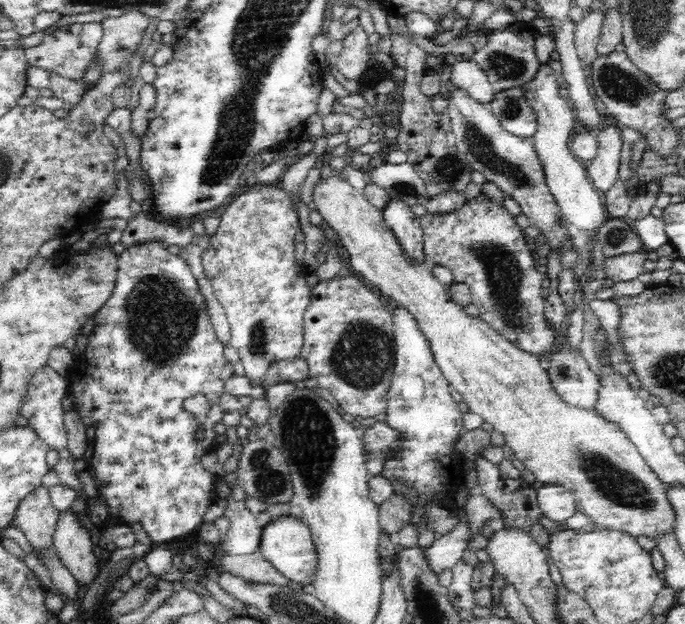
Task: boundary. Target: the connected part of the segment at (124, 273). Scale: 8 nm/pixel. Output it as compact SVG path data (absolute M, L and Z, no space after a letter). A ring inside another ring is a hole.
M148 242L142 246L130 246L125 252L118 256L117 260L117 277L112 294L92 316L95 323L93 332L88 338L88 343L82 354L76 359L76 366L70 368L66 373L69 382L69 393L74 398L74 410L80 414L82 423L87 428L96 428L94 440L94 452L92 461L90 462L90 470L94 474L93 478L97 488L97 495L104 500L106 508L108 508L108 524L131 525L137 522L142 524L144 532L151 538L154 546L162 546L175 540L186 540L194 536L194 532L204 523L204 515L206 510L216 502L216 487L221 483L221 479L212 474L210 470L206 470L200 463L200 458L216 449L214 438L216 438L216 430L214 426L223 421L224 411L221 406L221 397L225 394L225 382L220 379L220 375L226 358L224 357L224 345L216 337L214 327L210 322L208 314L208 305L205 296L199 289L198 279L191 272L189 264L185 260L185 256L169 253L166 246L160 242ZM197 394L202 394L208 399L210 408L206 412L206 418L200 420L190 414L188 410L184 410L184 400L194 398ZM204 430L202 440L197 440L196 431Z

